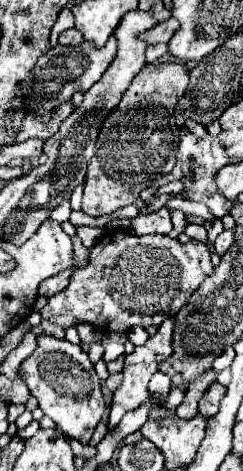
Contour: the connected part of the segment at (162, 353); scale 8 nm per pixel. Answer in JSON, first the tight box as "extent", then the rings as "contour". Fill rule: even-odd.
{"extent":[109,321,173,431],"contour":[[[163,321],[159,325],[159,331],[153,337],[149,337],[143,347],[135,347],[133,353],[129,353],[125,357],[123,381],[117,387],[117,391],[113,393],[113,405],[111,405],[111,415],[109,415],[109,431],[113,431],[119,425],[121,417],[127,411],[137,409],[141,403],[145,403],[149,399],[149,395],[147,395],[147,383],[153,377],[153,373],[157,373],[159,363],[171,355],[171,335],[173,335],[173,321]]]}

